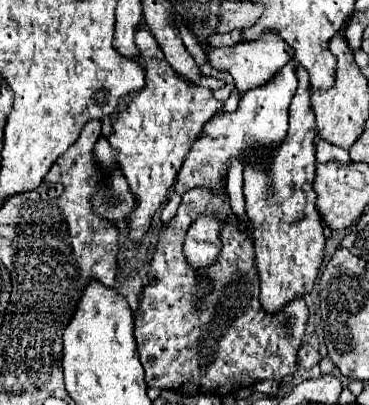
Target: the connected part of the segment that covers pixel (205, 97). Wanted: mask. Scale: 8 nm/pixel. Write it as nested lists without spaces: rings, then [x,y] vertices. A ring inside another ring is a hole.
[[[137,29],[135,43],[145,65],[145,87],[137,91],[131,105],[117,115],[113,135],[109,135],[109,145],[119,149],[115,163],[125,175],[137,203],[133,213],[127,217],[129,237],[133,243],[141,243],[153,215],[167,199],[193,141],[203,135],[207,121],[223,111],[223,101],[217,101],[211,89],[189,85],[181,77],[175,77],[171,65],[161,53],[161,47],[147,29]]]

